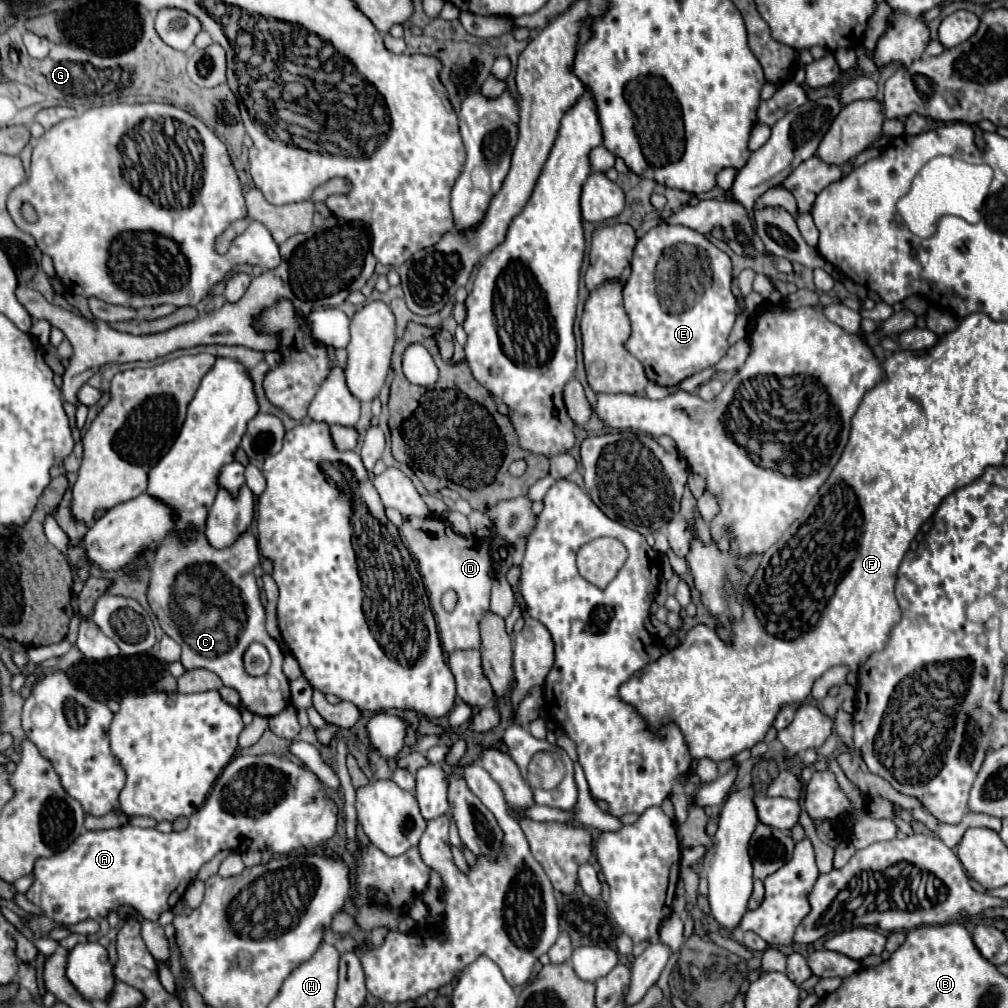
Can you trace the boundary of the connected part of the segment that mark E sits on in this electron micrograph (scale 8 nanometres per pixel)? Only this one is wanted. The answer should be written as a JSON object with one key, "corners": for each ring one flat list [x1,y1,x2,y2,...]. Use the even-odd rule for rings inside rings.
{"corners":[[657,225,635,245,631,277,623,287,623,305,633,329,625,343,627,351,643,363,649,381,665,387,679,385,705,367,713,367,727,353,727,337,737,317,737,299,731,293,731,259,693,229],[693,267,711,275,699,279],[713,279,715,295,705,295]]}

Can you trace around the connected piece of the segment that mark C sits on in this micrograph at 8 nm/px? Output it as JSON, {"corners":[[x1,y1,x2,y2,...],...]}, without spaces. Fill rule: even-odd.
{"corners":[[247,531,231,549,213,549,199,533,189,545,167,535,151,563,151,581,147,599,159,619,161,629,181,643,181,663,187,671,207,669,219,675,223,685,239,691,243,705,263,717,281,713,289,701,289,681,281,671,283,653,277,641,265,629,265,609,259,599,259,587,253,567,259,563,257,539],[199,603,199,613,197,613],[249,643,263,643,271,655,269,673,249,677,243,671,243,651]]}

